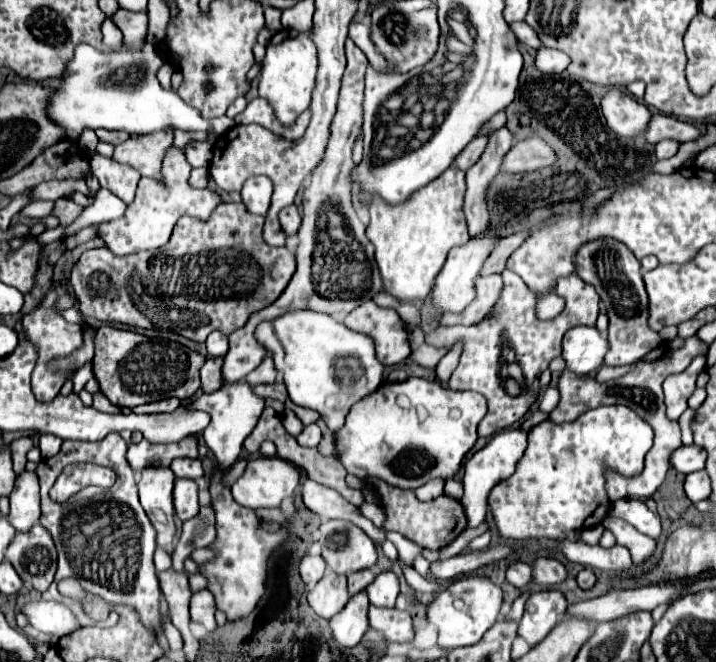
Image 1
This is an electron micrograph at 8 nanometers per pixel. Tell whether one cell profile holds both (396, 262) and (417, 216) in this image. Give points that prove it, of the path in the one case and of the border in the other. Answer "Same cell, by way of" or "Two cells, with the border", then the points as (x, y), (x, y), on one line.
Same cell, by way of (416, 241)

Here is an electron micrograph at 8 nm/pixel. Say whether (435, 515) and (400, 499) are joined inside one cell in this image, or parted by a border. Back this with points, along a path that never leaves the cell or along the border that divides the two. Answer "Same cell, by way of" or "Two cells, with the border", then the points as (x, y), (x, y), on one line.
Same cell, by way of (418, 508)

